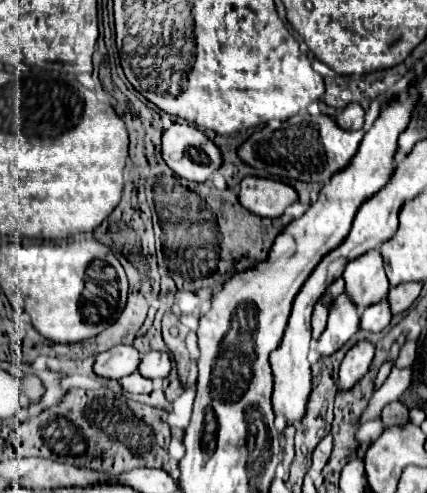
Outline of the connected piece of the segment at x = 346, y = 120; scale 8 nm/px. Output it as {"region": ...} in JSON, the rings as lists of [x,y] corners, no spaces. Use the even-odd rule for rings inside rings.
{"region":[[[348,104],[338,116],[336,116],[336,124],[342,130],[360,130],[364,124],[364,110],[360,108],[360,104]]]}

